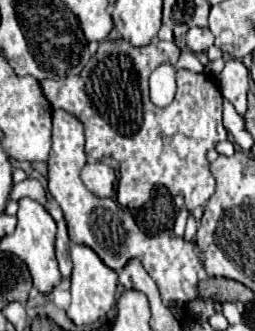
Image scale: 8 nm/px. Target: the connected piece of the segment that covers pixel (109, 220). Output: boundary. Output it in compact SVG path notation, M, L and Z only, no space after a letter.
M65 110L53 112L53 148L49 154L49 192L57 200L57 204L63 210L63 216L69 226L69 236L73 244L89 246L105 266L111 270L121 270L125 262L137 258L141 266L149 272L149 276L157 282L161 300L165 306L175 306L185 314L185 306L199 298L197 284L199 284L199 272L203 270L203 260L197 250L195 240L187 242L183 236L175 236L171 228L161 230L153 236L141 232L135 216L121 208L113 198L97 198L91 194L85 184L81 182L81 168L87 162L85 156L85 136L83 136L83 124L71 116Z

